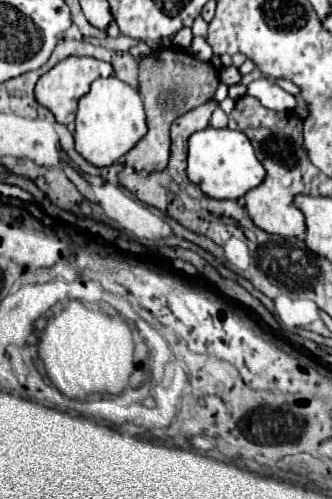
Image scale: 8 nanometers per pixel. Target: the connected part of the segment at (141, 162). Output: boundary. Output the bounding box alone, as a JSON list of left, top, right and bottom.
[124,49,220,171]

